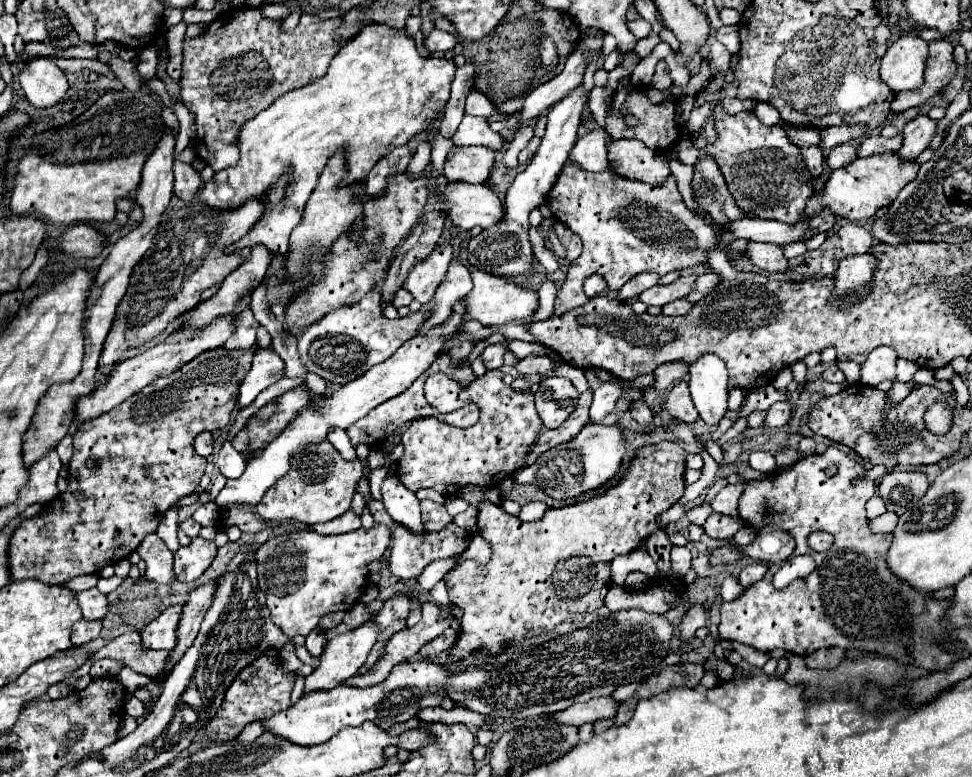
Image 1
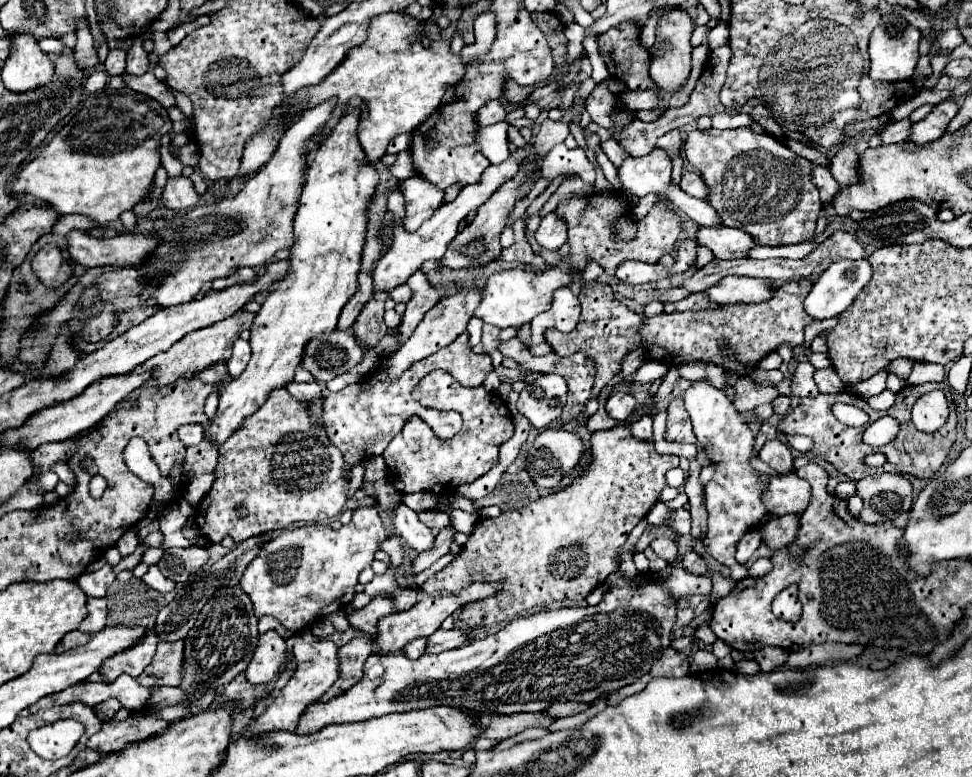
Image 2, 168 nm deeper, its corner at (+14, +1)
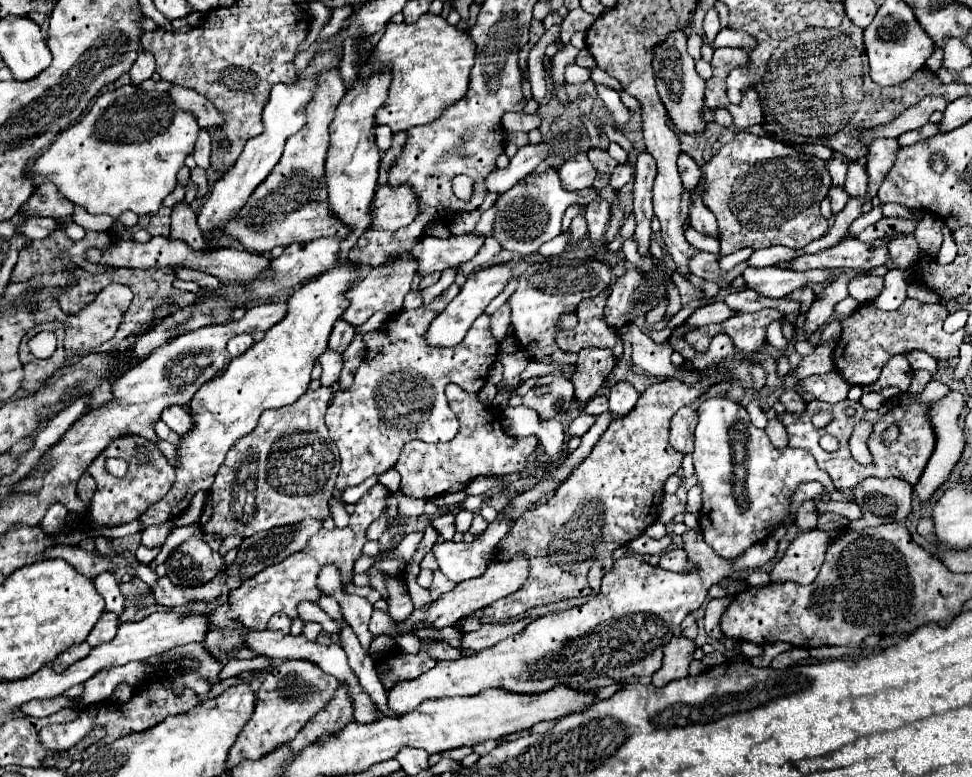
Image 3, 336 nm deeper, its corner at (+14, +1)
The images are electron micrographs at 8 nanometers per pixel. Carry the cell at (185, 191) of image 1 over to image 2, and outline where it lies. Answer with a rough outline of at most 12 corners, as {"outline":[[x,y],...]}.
{"outline":[[170,177],[162,203],[172,211],[198,203],[188,177]]}

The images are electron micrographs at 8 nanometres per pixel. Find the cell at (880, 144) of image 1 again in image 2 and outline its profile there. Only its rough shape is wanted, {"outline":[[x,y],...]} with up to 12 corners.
{"outline":[[910,119],[894,121],[880,135],[884,143],[910,137]]}

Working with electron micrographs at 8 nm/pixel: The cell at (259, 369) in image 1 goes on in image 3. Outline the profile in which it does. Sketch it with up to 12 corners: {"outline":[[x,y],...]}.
{"outline":[[248,333],[236,335],[228,343],[232,357],[242,355],[252,343]]}

